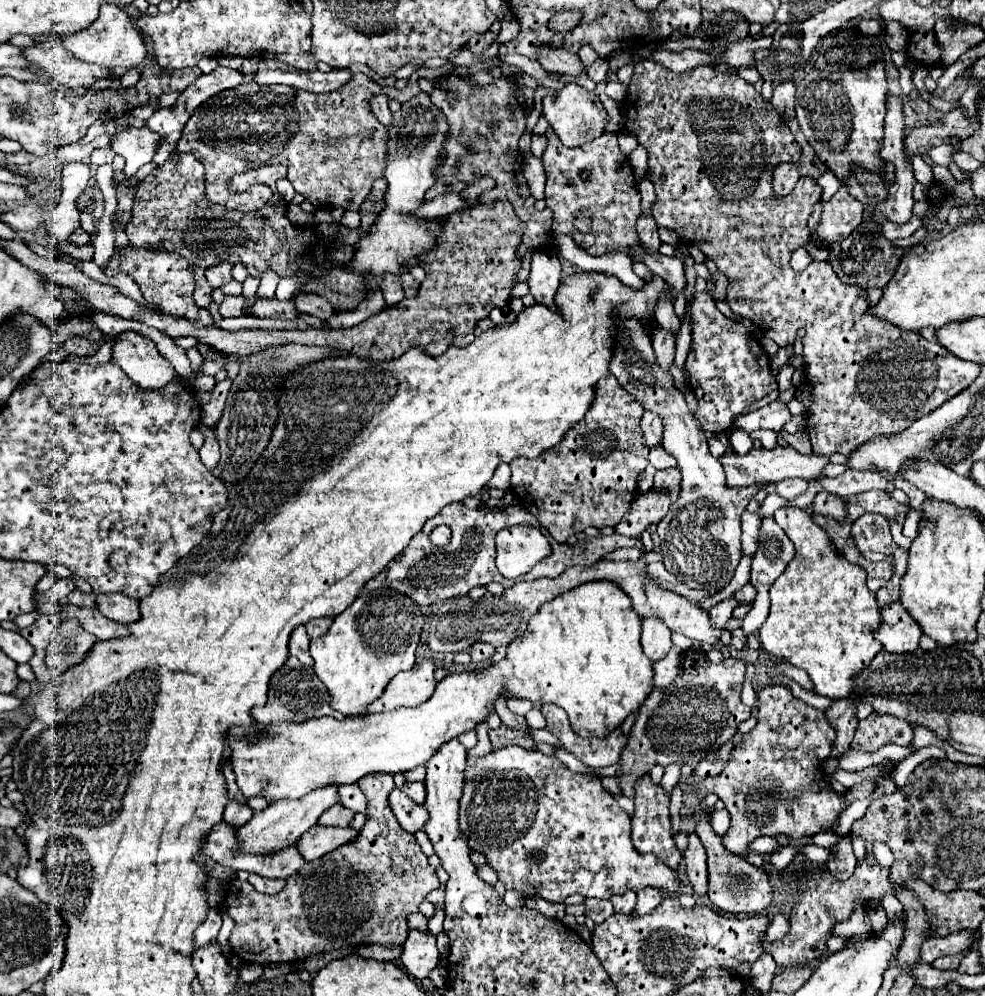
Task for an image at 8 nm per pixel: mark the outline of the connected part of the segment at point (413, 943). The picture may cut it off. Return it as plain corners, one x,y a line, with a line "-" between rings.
409,930
409,936
403,944
401,962
403,968
409,972
409,976
423,980
439,962
435,936
431,932

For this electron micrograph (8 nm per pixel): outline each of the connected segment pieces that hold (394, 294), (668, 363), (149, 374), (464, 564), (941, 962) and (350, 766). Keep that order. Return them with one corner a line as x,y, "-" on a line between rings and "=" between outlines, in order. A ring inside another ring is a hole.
385,276
383,286
381,286
381,292
383,292
383,298
385,298
385,306
387,308
397,306
405,298
403,288
401,288
401,280
397,276
=
657,328
653,334
653,350
657,356
659,368
669,372
673,366
673,358
675,358
675,336
=
125,330
119,334
107,334
105,340
113,342
111,360
127,372
137,386
155,390
175,376
173,366
159,354
147,336
135,330
=
455,502
445,506
437,516
425,522
419,536
415,536
403,556
397,556
387,564
387,568
375,576
375,580
367,582
365,592
379,590
383,586
395,588
399,592
407,592
419,606
429,606
435,602
443,602
455,596
465,596
475,586
485,586
489,582
501,582
505,588
513,586
517,580
507,580
495,568
495,536
505,526
513,524
537,524
541,526
525,508
511,506
509,510
489,510
489,508
467,508
463,502
-
447,524
453,530
453,540
447,546
433,546
429,542
429,534
435,526
=
963,952
957,954
957,956
943,956
943,958
937,958
931,966
937,968
937,970
955,970
959,966
961,958
963,958
=
609,580
579,584
543,604
539,612
531,616
527,630
507,646
507,656
501,662
447,674
437,682
433,696
415,708
395,708
391,712
345,718
341,722
327,716
311,718
305,724
279,724
279,728
263,728
259,724
259,730
267,732
267,736
255,742
247,740
247,736
255,736
255,732
233,728
229,732
229,746
233,748
231,762
237,786
245,798
259,794
273,802
279,798
301,798
327,784
353,784
371,772
397,774
413,770
415,766
425,764
447,740
475,730
477,724
485,722
495,710
497,698
553,702
567,712
569,722
579,736
607,736
613,728
621,726
627,714
635,712
653,690
653,662
643,656
639,636
641,618
633,612
631,598
617,584
611,584

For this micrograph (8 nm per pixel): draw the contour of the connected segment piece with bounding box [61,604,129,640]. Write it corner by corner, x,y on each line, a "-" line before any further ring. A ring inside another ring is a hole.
67,604
67,608
63,608
61,612
63,618
77,618
79,626
93,634
97,640
111,640
111,638
123,638
127,636
127,626
105,618
103,614
99,614
95,608
85,608
85,606
75,606
75,604

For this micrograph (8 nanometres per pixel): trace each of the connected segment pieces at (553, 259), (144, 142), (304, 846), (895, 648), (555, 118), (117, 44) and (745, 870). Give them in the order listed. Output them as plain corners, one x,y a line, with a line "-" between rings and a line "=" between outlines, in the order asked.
537,250
531,258
531,274
529,274
529,292
535,296
539,304
547,308
555,308
553,296
561,282
561,262
553,252
=
129,128
125,132
119,132
113,138
113,150
115,154
125,158
125,176
131,178
143,164
151,162
151,158
161,148
163,140
149,128
=
319,826
309,828
301,838
299,838
299,850
305,860
317,860
319,856
333,852
335,848
349,844
355,840
359,832
355,828
337,828
337,826
=
891,602
883,610
883,624
875,632
875,638
883,644
887,652
903,654
919,648
919,640
923,636
915,618
903,608
901,602
=
573,82
567,84
557,96
545,96
543,112
545,112
545,118
549,120
551,128
555,130
555,134
561,138
561,142
567,148
577,148
577,146
583,146
585,142
599,138
605,132
605,126
609,122
609,114
605,110
605,106
601,104
599,96
=
103,4
99,18
89,28
75,32
71,36
63,36
61,42
63,42
63,48
67,48
67,52
71,52
77,60
99,64
99,66
109,66
109,68
113,66
135,68
147,56
147,48
143,44
139,30
133,26
129,16
115,4
=
707,820
699,822
695,826
695,834
701,838
705,850
707,850
707,864
709,864
709,900
719,910
731,912
731,914
757,914
765,910
771,904
773,888
769,884
769,876
763,868
751,866
743,856
731,856
721,844
721,838
715,836
711,824

